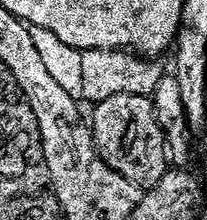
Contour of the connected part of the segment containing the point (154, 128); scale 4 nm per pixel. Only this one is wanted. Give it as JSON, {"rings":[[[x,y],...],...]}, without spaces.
{"rings":[[[115,93],[103,101],[92,104],[93,147],[97,155],[111,169],[115,169],[135,186],[148,189],[163,177],[167,169],[167,148],[165,134],[153,114],[153,100],[148,95]]]}

